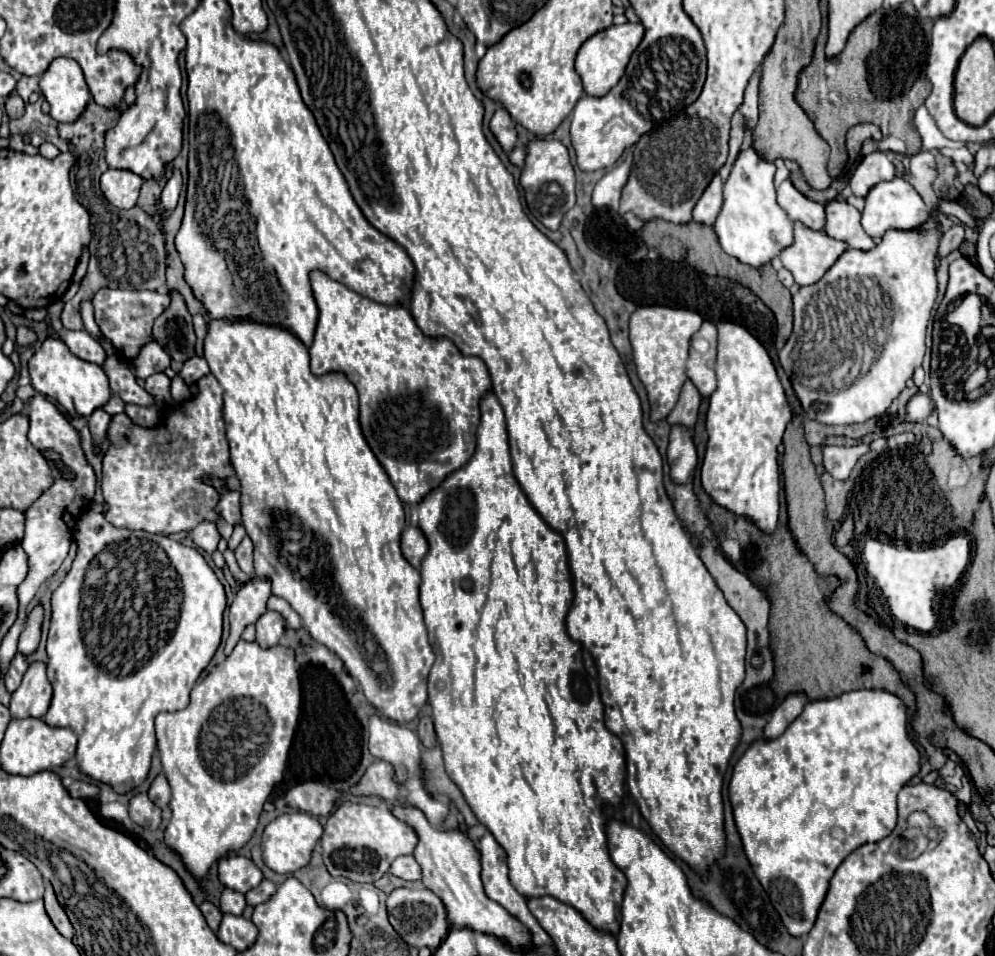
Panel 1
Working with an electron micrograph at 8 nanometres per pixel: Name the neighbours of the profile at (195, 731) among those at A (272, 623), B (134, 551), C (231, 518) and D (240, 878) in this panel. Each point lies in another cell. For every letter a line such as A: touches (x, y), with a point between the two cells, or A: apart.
A: touches (264, 646)
B: touches (170, 711)
C: apart
D: touches (225, 855)

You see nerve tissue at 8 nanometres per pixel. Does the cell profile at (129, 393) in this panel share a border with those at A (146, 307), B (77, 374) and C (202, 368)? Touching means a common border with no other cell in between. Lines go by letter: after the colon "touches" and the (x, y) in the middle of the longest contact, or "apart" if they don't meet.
A: touches (121, 356)
B: touches (107, 379)
C: apart

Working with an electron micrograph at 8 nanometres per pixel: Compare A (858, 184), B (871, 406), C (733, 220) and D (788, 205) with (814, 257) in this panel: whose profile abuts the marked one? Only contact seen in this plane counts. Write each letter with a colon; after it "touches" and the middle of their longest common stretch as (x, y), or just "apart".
A: apart
B: touches (827, 269)
C: touches (792, 237)
D: touches (807, 226)

